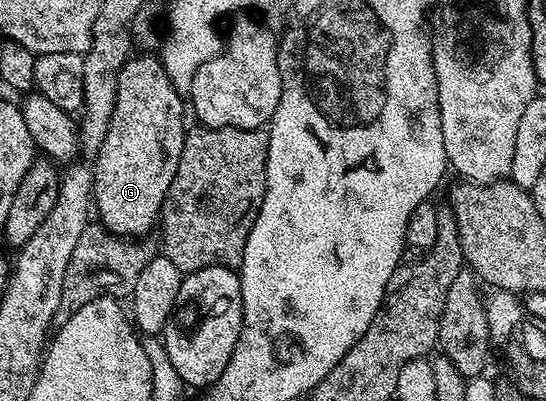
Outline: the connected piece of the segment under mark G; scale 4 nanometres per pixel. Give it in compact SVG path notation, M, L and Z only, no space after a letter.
M139 56L143 57L128 57L121 71L111 122L93 161L93 205L103 228L116 235L145 235L151 224L160 220L169 183L181 163L185 136L184 98L173 87L158 56Z

